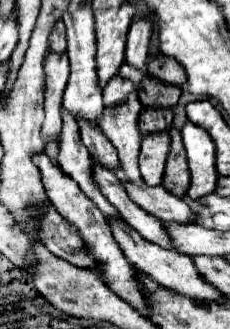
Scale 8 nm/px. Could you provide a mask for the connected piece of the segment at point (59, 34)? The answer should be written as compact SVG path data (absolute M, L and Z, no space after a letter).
M59 21L59 25L55 25L55 29L53 29L53 33L51 33L49 47L51 47L51 51L61 53L61 55L67 51L67 35L65 35L65 25L63 25L63 21Z

